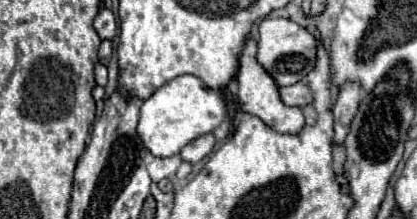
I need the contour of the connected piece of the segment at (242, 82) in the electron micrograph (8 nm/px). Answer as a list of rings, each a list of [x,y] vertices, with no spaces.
[[[253,38],[247,40],[243,54],[241,54],[241,66],[237,72],[237,102],[239,108],[247,114],[253,114],[257,118],[261,118],[265,124],[269,124],[269,128],[273,128],[275,132],[283,132],[283,134],[297,134],[303,124],[305,118],[301,114],[301,108],[297,106],[287,106],[283,104],[281,96],[279,96],[279,88],[277,82],[273,80],[273,76],[269,76],[269,72],[265,72],[265,68],[261,68],[261,64],[257,64],[257,42]]]

